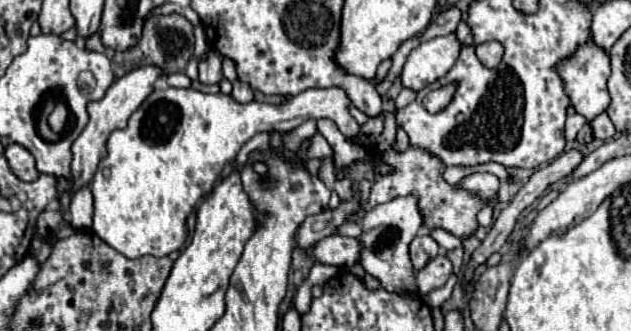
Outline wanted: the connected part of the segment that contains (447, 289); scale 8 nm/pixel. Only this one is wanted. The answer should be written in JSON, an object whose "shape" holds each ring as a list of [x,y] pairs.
{"shape":[[[452,274],[443,287],[431,291],[428,294],[429,306],[441,307],[443,303],[450,298],[452,290],[457,283],[457,279],[457,276],[455,274]]]}

